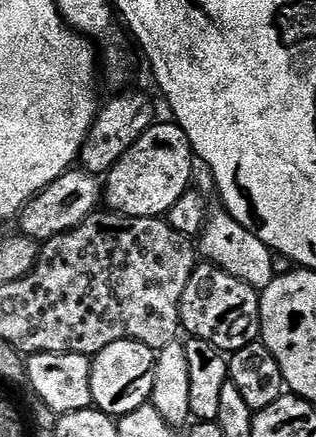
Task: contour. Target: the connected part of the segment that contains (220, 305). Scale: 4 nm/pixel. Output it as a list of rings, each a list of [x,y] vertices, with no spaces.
[[[200,262],[189,277],[189,285],[185,285],[185,293],[181,297],[179,321],[182,330],[190,338],[209,341],[209,345],[224,353],[245,349],[245,345],[256,342],[261,335],[259,296],[256,288],[233,277],[233,273],[221,269],[216,263]]]

